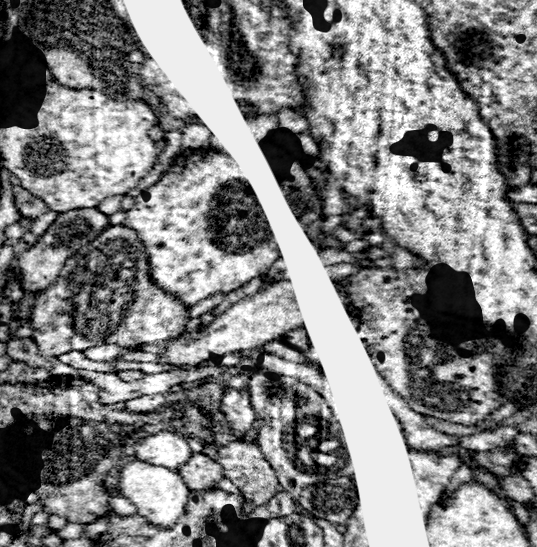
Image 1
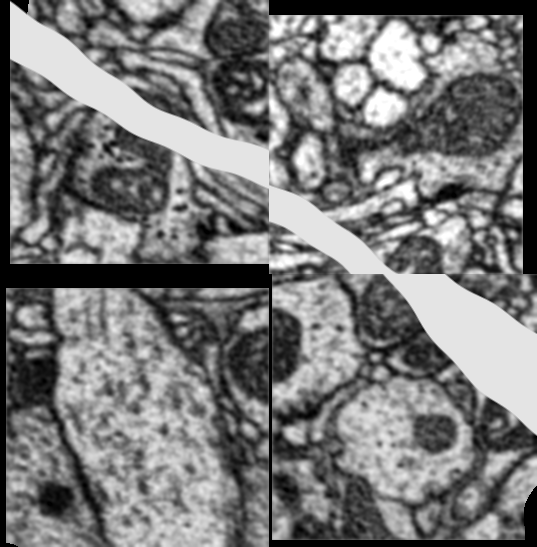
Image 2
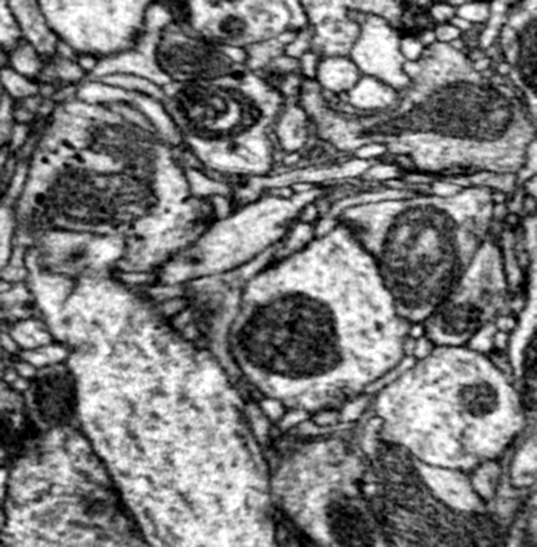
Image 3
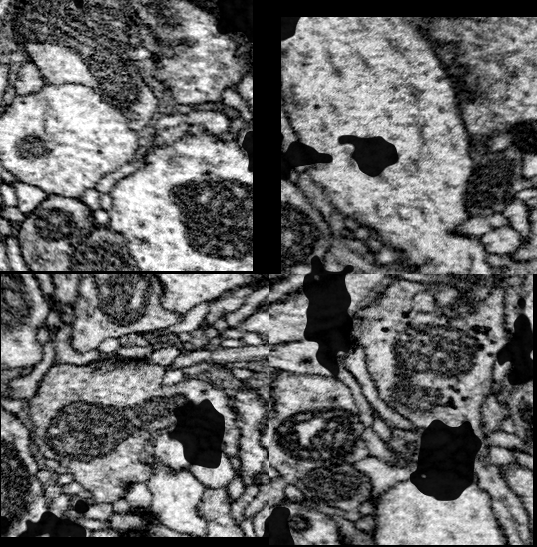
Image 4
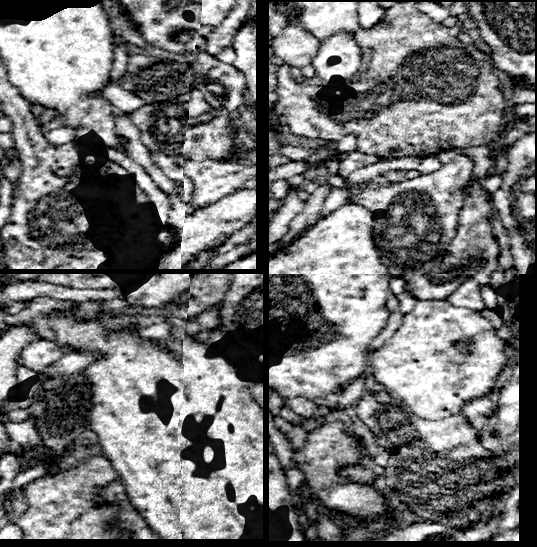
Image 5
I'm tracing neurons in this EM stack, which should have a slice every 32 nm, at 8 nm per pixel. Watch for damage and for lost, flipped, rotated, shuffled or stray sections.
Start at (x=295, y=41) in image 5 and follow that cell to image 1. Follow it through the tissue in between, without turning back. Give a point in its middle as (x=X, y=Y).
(x=202, y=474)

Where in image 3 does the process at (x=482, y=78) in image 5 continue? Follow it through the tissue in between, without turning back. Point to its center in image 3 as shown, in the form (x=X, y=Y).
(x=456, y=122)

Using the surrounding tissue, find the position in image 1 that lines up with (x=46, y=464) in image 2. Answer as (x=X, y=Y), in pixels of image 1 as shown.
(x=488, y=78)

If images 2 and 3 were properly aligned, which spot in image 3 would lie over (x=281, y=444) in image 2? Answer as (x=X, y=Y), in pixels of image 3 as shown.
(x=310, y=429)

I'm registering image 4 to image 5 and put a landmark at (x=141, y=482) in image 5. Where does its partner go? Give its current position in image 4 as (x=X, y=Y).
(x=438, y=105)

